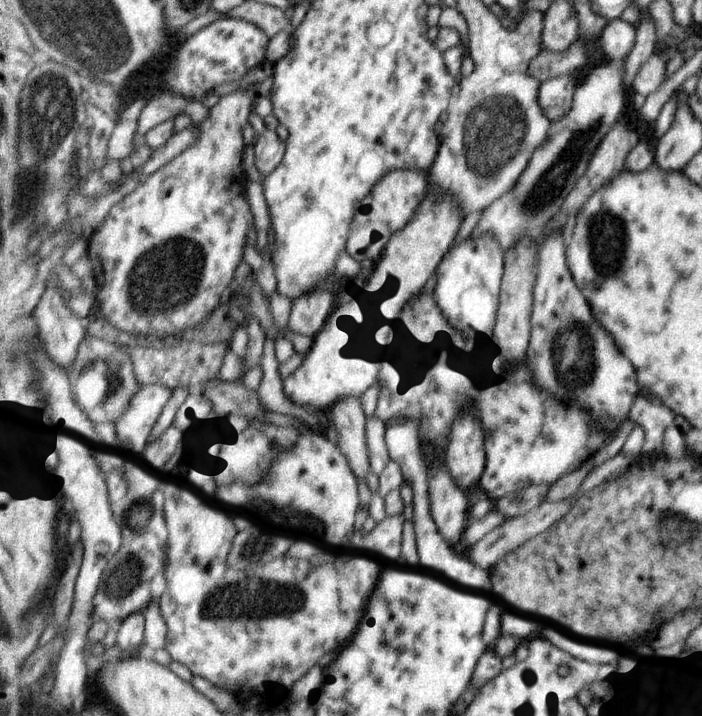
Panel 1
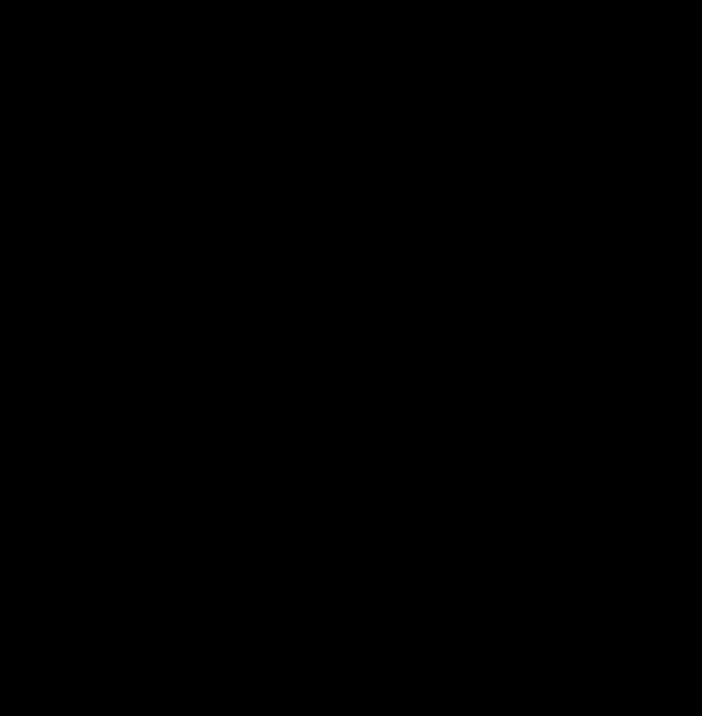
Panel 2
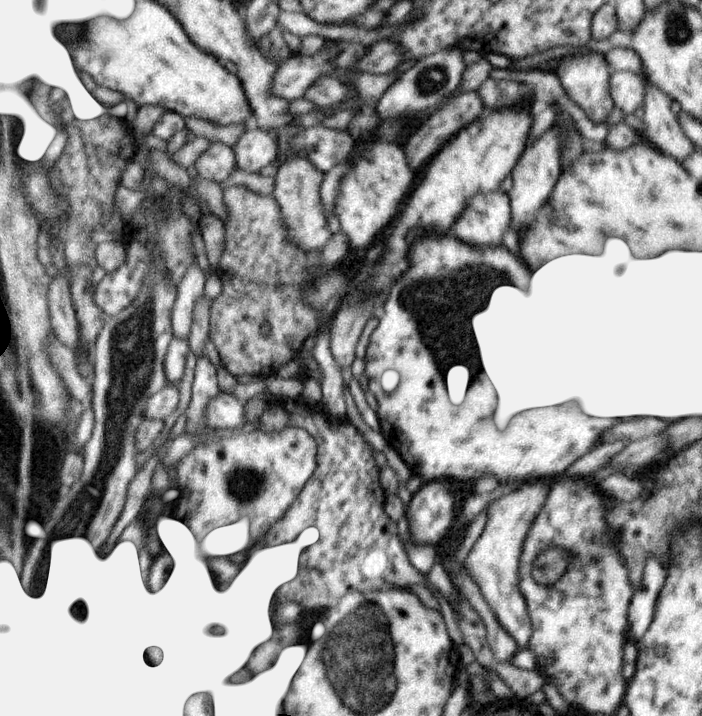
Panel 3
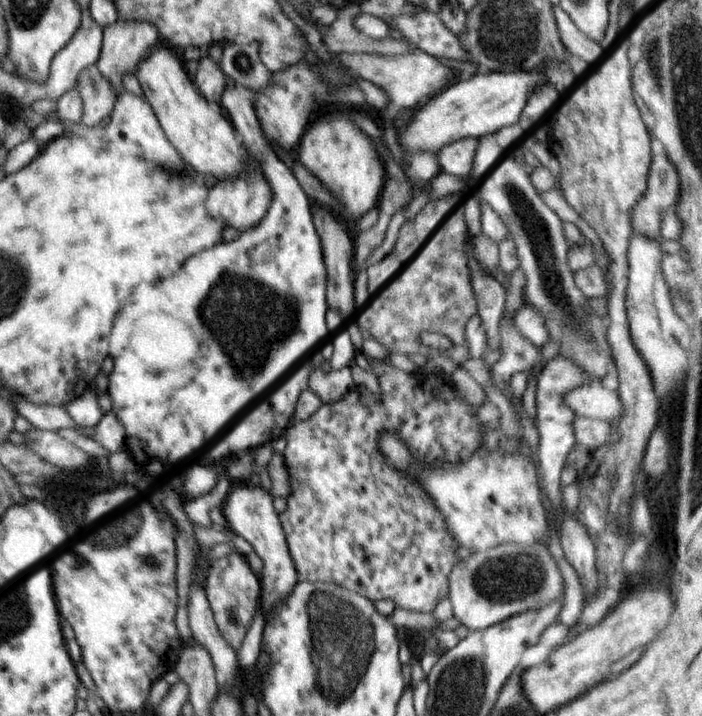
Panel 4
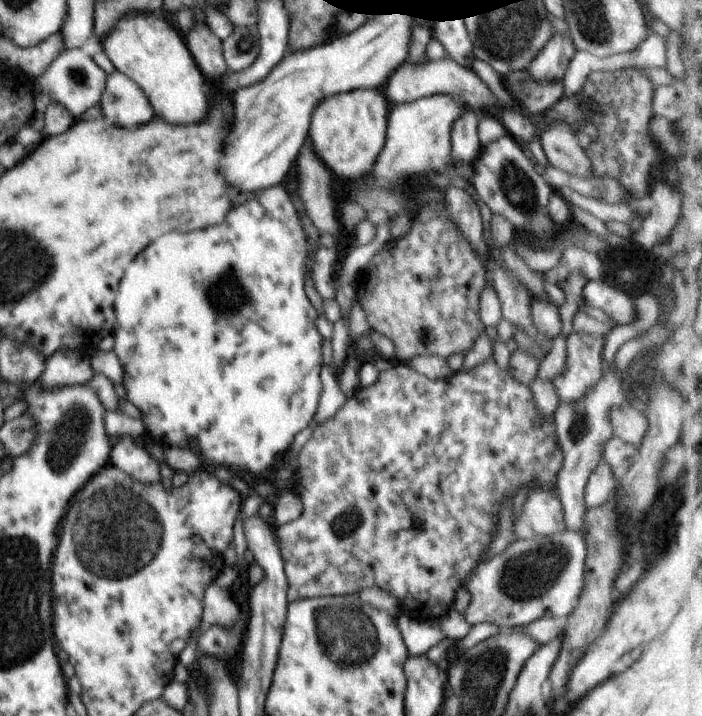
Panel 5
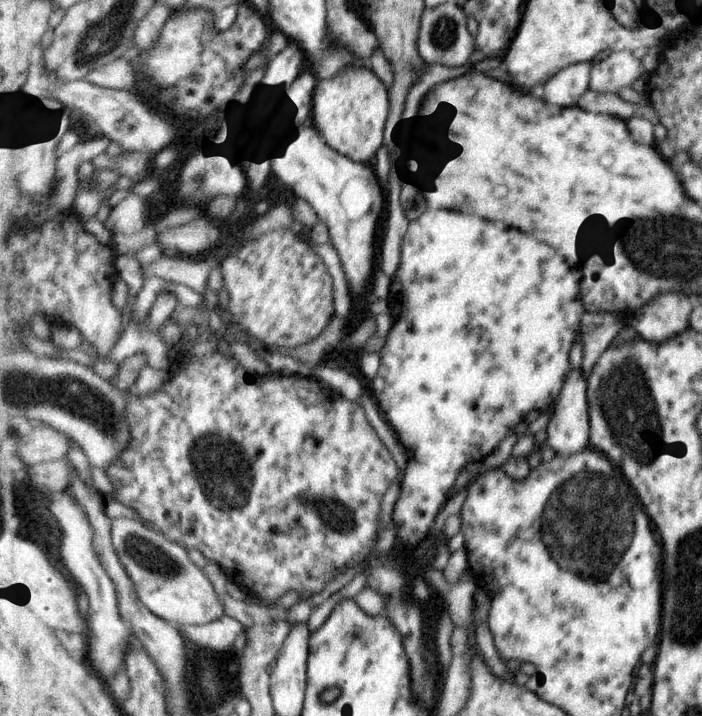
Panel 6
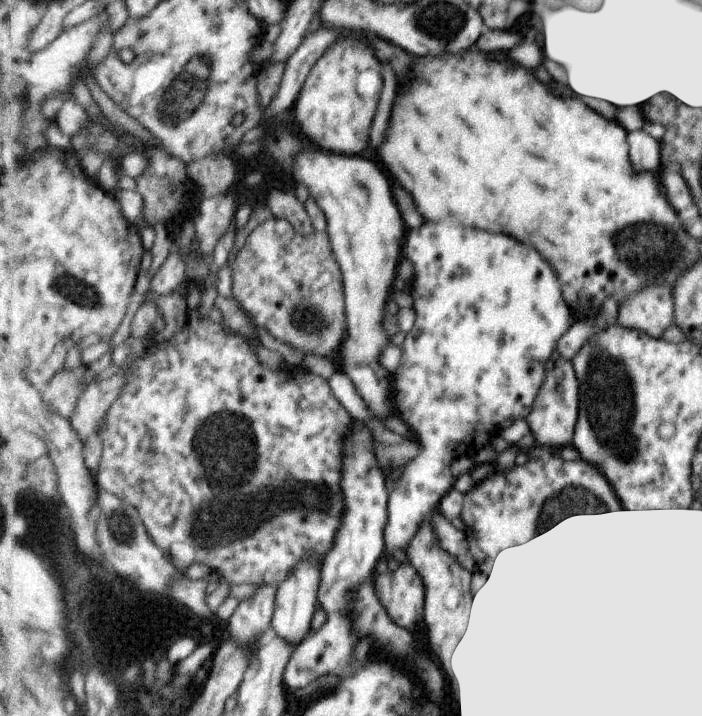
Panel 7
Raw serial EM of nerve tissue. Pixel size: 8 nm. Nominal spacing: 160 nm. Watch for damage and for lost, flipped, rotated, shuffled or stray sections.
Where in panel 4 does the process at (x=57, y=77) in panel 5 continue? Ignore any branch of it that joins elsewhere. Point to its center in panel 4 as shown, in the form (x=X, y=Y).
(x=96, y=97)

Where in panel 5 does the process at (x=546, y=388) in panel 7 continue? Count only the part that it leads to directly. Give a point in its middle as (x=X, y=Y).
(x=125, y=456)

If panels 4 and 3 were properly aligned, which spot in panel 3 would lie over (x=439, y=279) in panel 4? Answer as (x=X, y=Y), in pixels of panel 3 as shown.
(x=240, y=296)

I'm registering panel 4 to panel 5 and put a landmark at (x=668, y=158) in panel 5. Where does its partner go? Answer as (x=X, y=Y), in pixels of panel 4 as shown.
(x=655, y=149)

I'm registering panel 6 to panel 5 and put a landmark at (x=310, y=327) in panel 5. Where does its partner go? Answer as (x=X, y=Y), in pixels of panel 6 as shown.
(x=385, y=330)

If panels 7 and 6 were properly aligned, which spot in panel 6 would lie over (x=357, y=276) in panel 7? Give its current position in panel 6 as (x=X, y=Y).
(x=353, y=281)

